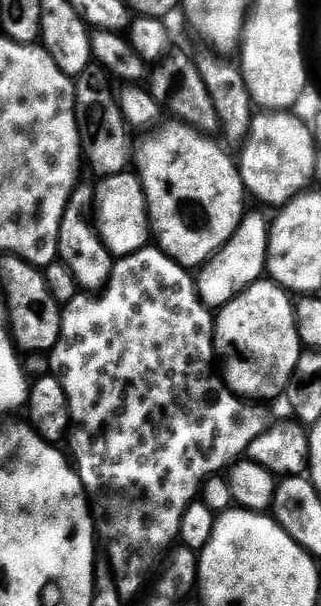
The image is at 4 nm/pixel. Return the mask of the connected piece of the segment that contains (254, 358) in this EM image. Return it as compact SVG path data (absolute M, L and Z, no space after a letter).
M262 280L251 284L235 300L216 311L213 323L213 343L217 349L217 361L220 373L230 386L246 400L265 400L261 398L277 398L289 389L289 381L295 372L295 364L299 364L303 347L299 340L299 332L295 324L295 302L287 291L272 280Z

